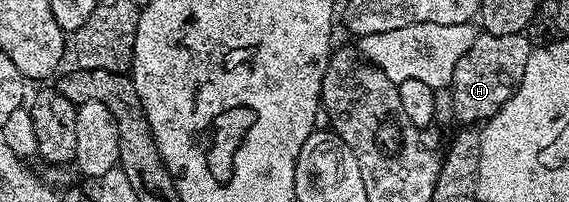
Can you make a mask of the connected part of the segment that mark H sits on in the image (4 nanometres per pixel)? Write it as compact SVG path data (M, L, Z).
M480 33L472 41L472 49L460 57L452 88L455 95L455 120L457 119L490 119L509 99L524 77L524 65L532 44L525 34L521 35L488 35Z

